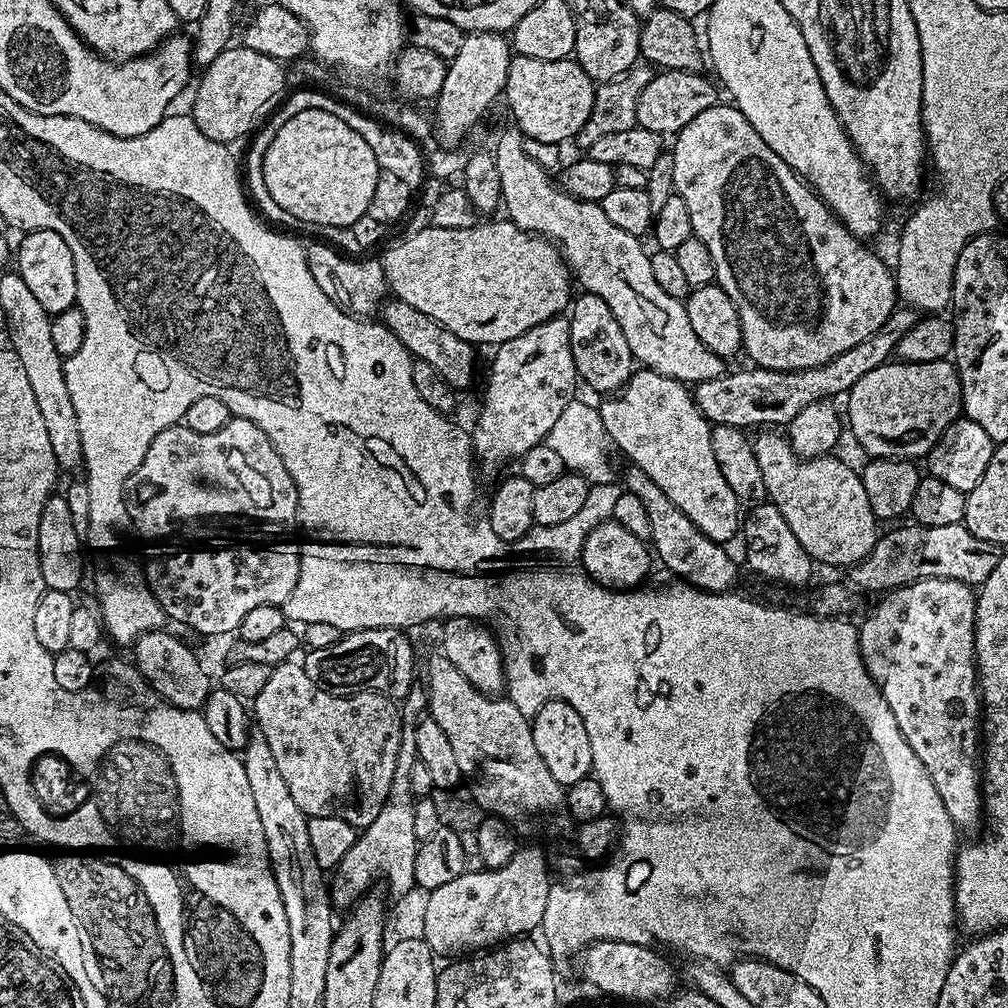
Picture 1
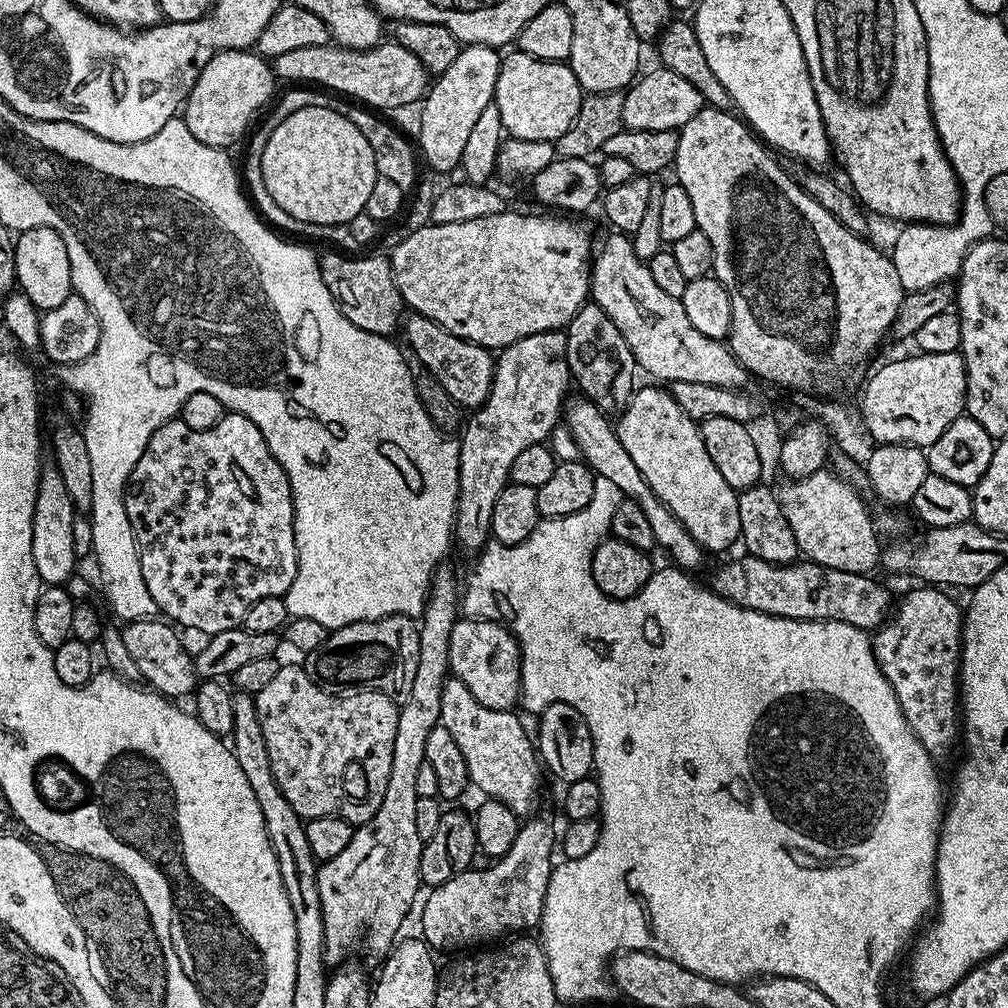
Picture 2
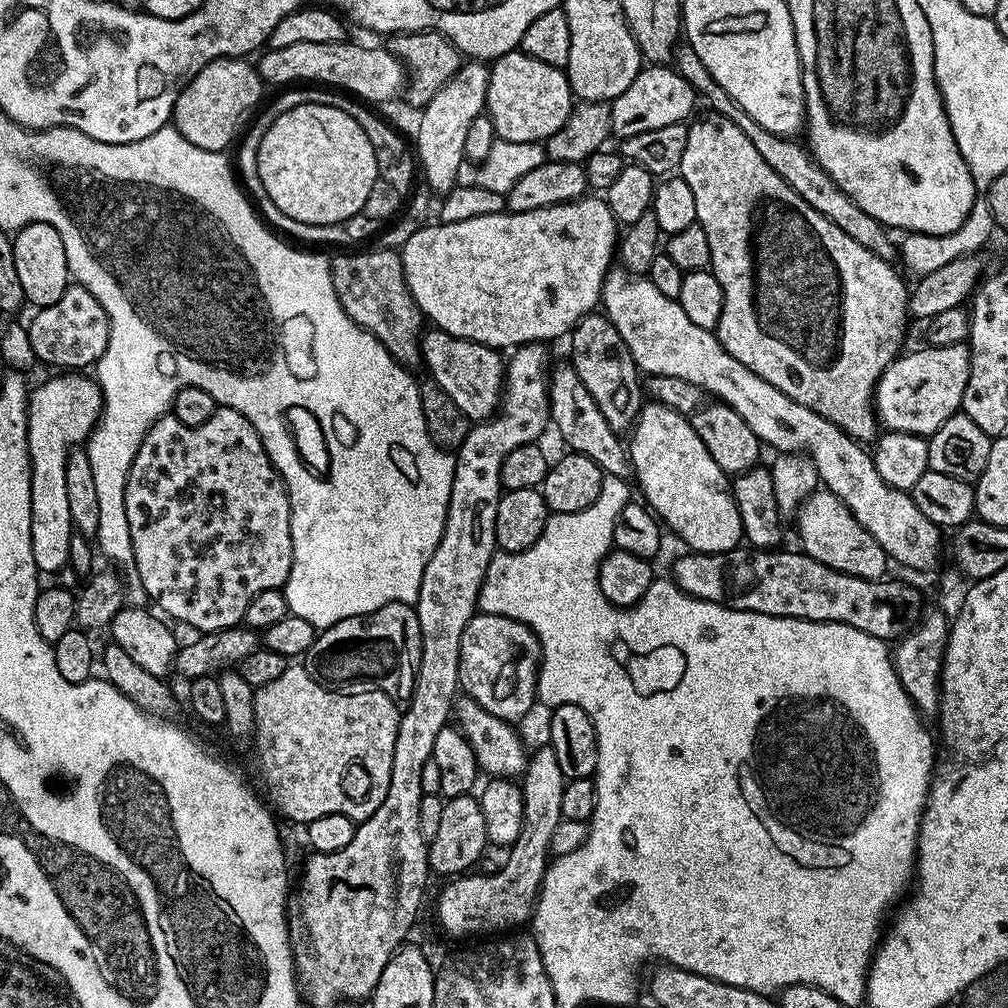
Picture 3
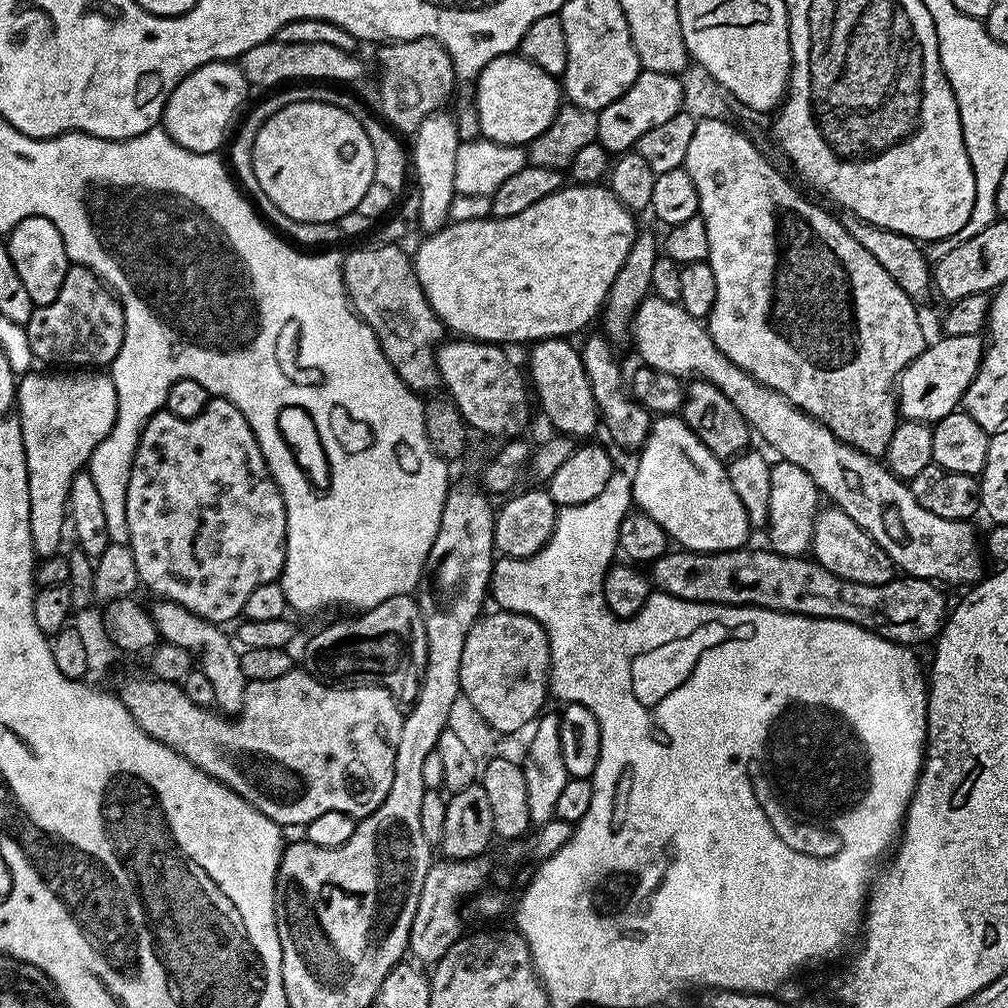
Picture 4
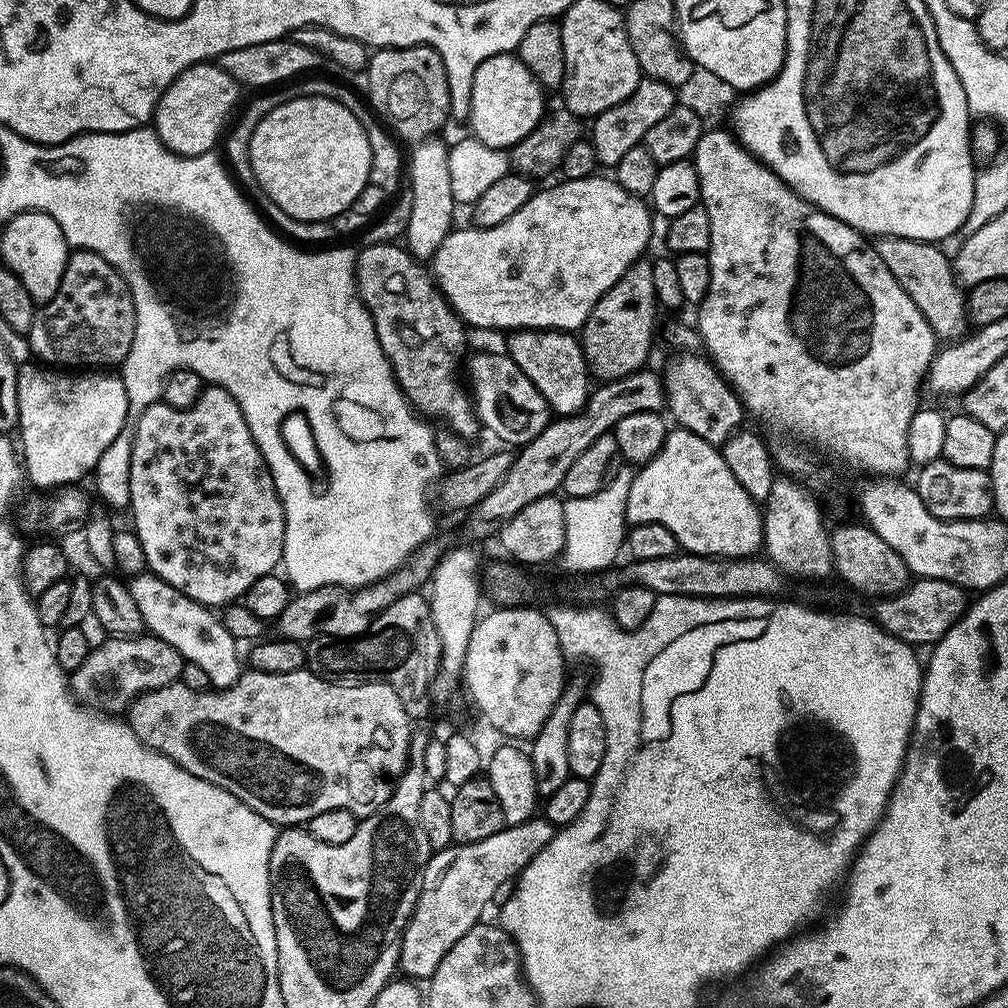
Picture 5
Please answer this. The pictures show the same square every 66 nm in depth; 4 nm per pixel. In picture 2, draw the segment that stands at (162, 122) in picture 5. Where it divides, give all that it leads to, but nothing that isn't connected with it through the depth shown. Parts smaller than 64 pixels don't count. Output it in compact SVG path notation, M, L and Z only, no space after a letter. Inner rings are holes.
M235 48L229 52L215 52L198 74L184 101L182 118L198 142L228 150L231 149L231 144L238 143L240 139L241 143L249 135L254 121L262 110L269 107L273 99L272 91L276 87L278 81L271 63L255 51Z

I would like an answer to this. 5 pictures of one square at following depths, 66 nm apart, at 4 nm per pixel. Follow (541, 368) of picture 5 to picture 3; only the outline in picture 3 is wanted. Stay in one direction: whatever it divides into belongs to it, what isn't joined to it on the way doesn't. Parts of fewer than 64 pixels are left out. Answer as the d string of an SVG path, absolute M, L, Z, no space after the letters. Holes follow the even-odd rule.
M564 362L551 369L548 378L548 401L550 402L551 427L556 428L556 432L569 445L573 452L586 454L586 458L594 458L598 466L609 477L633 475L632 461L629 449L625 441L610 428L610 425L603 418L598 410L598 405L594 398L590 396L590 391L582 384L581 378L572 368L571 363Z

